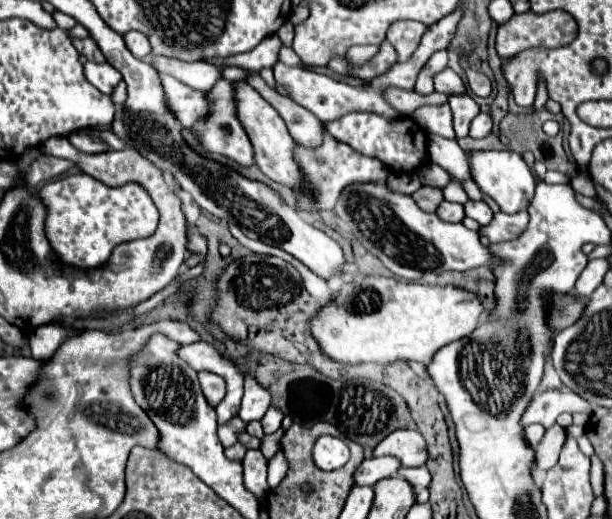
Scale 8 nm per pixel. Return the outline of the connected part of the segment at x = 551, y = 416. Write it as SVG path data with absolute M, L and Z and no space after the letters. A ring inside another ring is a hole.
M547 389L547 391L541 391L533 397L521 423L523 425L531 425L531 423L553 425L555 419L563 411L567 411L567 413L577 413L577 411L591 413L593 409L585 399L581 399L577 393L571 393L569 389Z

